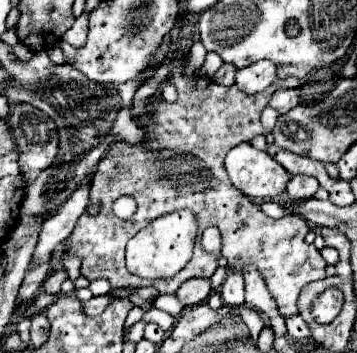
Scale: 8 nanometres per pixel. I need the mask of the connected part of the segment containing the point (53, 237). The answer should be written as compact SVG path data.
M89 186L77 188L71 198L59 208L59 212L53 218L47 218L43 222L43 228L39 232L39 240L31 258L31 268L41 266L51 260L51 252L55 250L57 244L61 244L77 224L77 218L81 212L87 208L89 200Z

